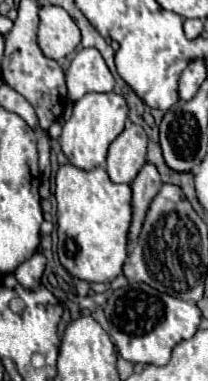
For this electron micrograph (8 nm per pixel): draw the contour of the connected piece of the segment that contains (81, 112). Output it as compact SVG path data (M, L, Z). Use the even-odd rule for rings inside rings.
M87 93L83 95L75 107L71 119L63 125L61 133L61 149L71 165L79 169L93 169L105 165L107 147L111 141L123 131L123 125L129 117L129 107L123 95L119 93Z

